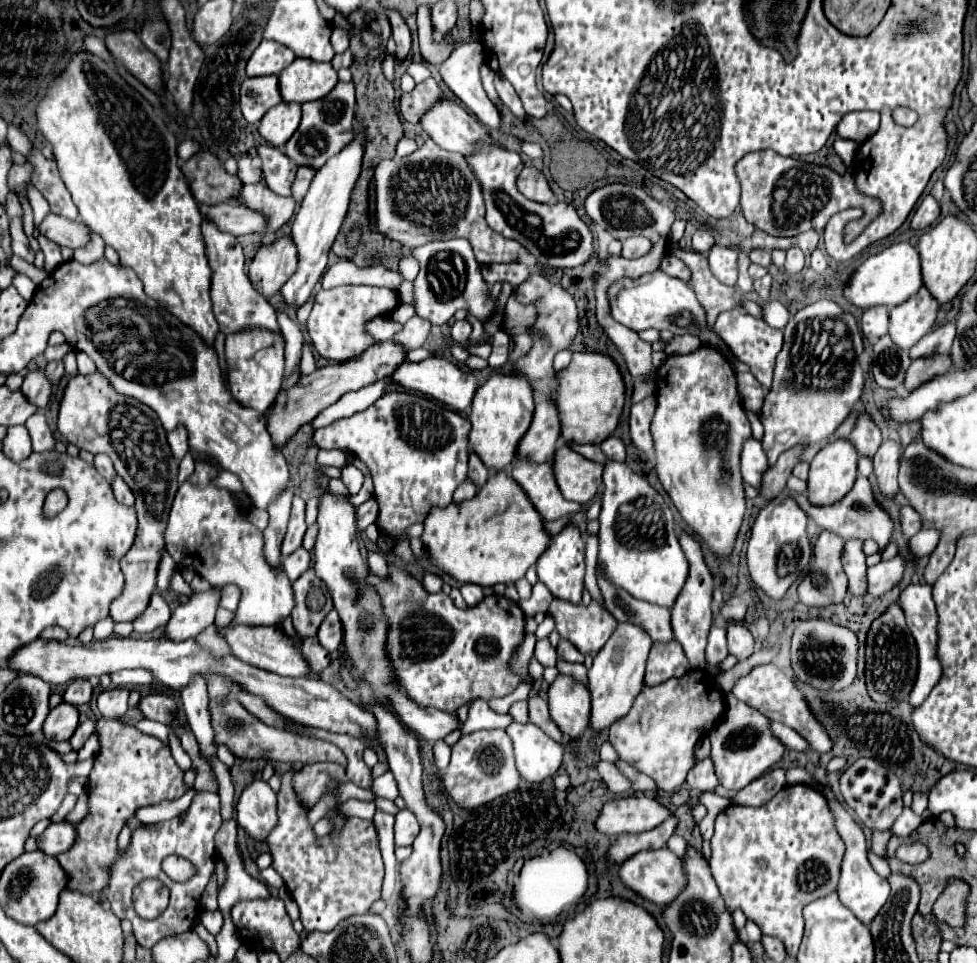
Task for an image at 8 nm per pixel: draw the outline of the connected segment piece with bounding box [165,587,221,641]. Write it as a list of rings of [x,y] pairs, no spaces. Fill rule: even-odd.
[[[211,587],[209,591],[195,593],[185,605],[179,605],[171,621],[167,623],[167,637],[175,637],[179,641],[197,637],[201,631],[205,631],[209,625],[213,625],[217,607],[221,599],[221,589]]]

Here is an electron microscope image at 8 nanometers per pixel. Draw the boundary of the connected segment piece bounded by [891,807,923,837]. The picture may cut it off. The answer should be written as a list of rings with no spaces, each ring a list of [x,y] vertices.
[[[905,807],[903,813],[897,817],[897,821],[893,823],[893,829],[891,829],[891,831],[893,831],[893,835],[897,835],[897,837],[907,837],[907,833],[915,831],[915,829],[921,825],[921,821],[923,821],[921,815],[913,813],[911,807]]]

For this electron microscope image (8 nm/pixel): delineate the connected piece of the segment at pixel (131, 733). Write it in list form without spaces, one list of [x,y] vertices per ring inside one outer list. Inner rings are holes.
[[[99,719],[97,721],[97,733],[99,733],[99,751],[97,751],[95,765],[93,765],[91,775],[89,775],[89,811],[75,825],[75,831],[77,831],[75,845],[67,853],[57,855],[61,867],[65,869],[65,873],[69,877],[67,889],[81,891],[81,893],[87,893],[87,895],[99,893],[101,889],[107,887],[111,865],[113,865],[115,857],[119,855],[117,837],[119,837],[121,829],[125,827],[127,819],[135,817],[135,813],[141,807],[159,805],[161,801],[179,799],[187,791],[187,787],[183,783],[183,771],[177,767],[177,763],[171,755],[171,749],[165,743],[161,743],[157,737],[145,735],[145,733],[137,731],[133,725],[121,723],[117,719]]]

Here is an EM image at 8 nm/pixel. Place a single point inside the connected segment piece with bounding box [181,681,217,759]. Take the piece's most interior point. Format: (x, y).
(195, 700)

